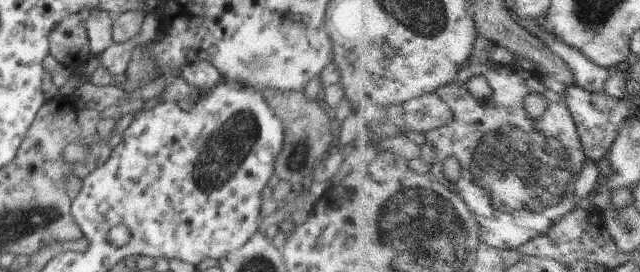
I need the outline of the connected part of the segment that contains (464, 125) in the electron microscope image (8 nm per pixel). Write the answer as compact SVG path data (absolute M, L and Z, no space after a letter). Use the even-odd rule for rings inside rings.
M492 61L484 65L472 63L460 72L455 82L438 90L438 95L454 110L454 119L447 126L426 134L427 140L433 143L436 152L432 177L453 189L469 204L480 222L481 240L503 250L521 248L537 237L549 234L553 227L561 224L567 216L575 212L580 199L576 193L577 183L580 182L585 163L589 160L568 97L549 89L543 78L529 71L517 62L508 65ZM481 75L491 82L492 90L495 90L495 94L483 102L475 99L465 87L466 82ZM529 95L545 95L550 100L548 111L540 119L533 118L528 111L526 98ZM451 156L455 156L462 167L457 182L447 180L445 174L443 162Z

